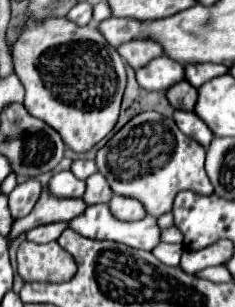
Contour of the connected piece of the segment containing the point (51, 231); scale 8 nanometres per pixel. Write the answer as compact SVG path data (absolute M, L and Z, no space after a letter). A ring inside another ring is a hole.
M66 223L40 225L40 227L34 227L34 229L26 231L26 239L28 239L28 241L36 241L36 243L48 243L48 241L58 239L58 235L60 235L66 227L68 227Z

